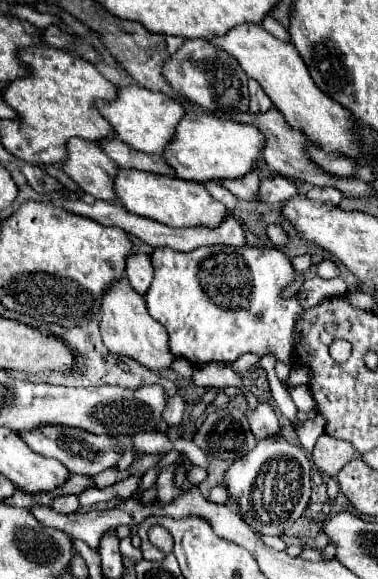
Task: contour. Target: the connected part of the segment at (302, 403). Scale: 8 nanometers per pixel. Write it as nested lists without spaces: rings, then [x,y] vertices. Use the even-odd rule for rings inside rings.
[[[286,382],[286,390],[288,390],[292,402],[296,404],[298,412],[306,414],[308,420],[314,420],[318,412],[316,412],[316,402],[314,402],[314,398],[312,398],[310,388],[308,388],[308,386],[290,386],[290,384]]]

